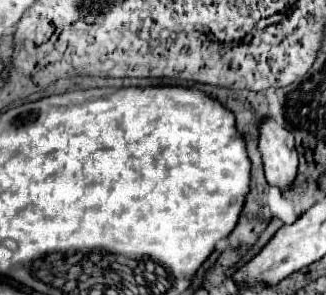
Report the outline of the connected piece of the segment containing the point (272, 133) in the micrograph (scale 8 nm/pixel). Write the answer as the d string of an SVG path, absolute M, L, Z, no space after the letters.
M274 119L262 121L260 153L268 185L278 187L280 191L288 191L298 175L298 153L294 147L294 135Z

